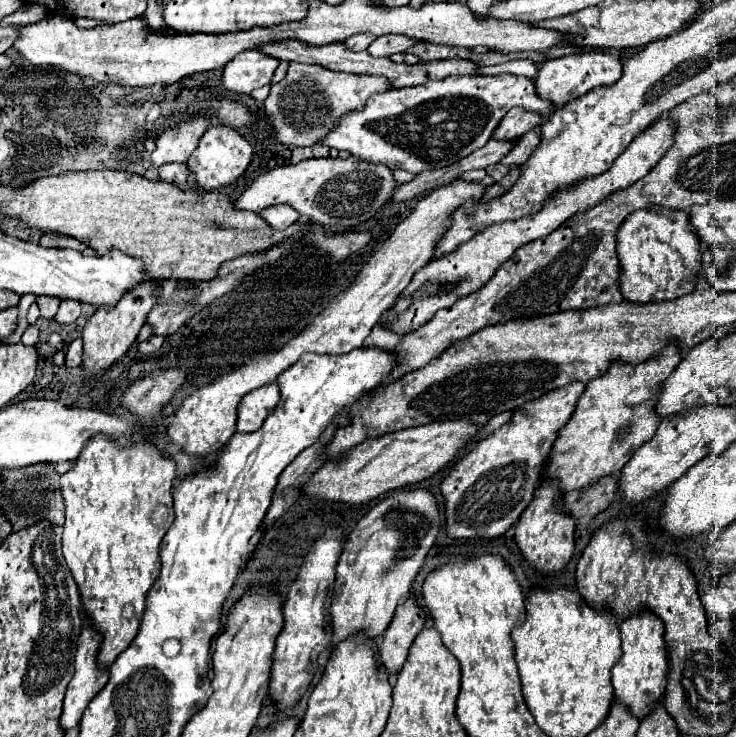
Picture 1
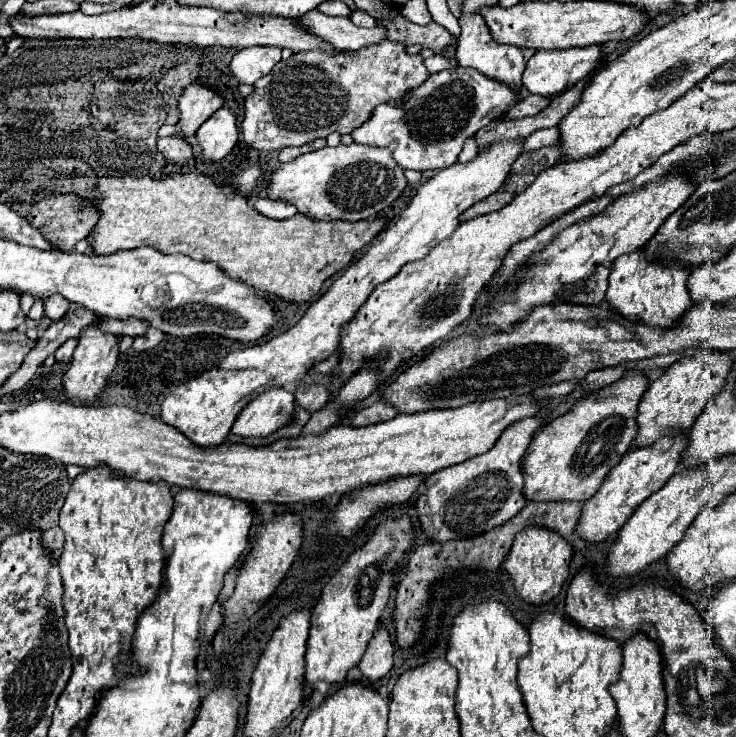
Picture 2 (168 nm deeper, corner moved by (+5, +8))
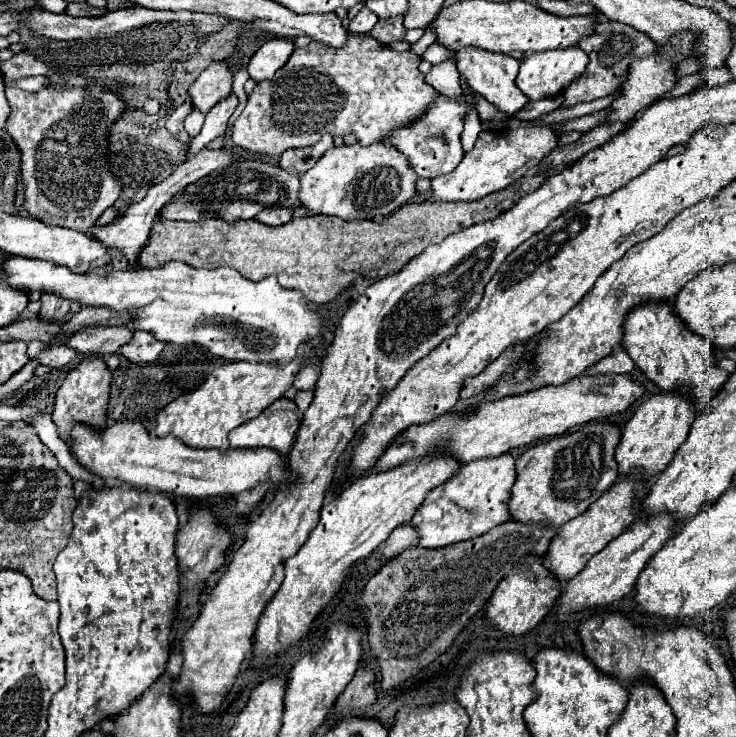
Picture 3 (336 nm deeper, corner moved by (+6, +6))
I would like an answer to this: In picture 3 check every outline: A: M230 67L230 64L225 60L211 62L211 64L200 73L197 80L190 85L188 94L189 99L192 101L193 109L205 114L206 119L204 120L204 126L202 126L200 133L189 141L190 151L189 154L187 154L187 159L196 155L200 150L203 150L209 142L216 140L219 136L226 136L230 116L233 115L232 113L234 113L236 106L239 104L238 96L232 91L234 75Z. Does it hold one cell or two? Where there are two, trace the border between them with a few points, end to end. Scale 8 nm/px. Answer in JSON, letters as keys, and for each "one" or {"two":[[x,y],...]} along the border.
{"A":{"two":[[232,92],[222,97],[206,114]]}}

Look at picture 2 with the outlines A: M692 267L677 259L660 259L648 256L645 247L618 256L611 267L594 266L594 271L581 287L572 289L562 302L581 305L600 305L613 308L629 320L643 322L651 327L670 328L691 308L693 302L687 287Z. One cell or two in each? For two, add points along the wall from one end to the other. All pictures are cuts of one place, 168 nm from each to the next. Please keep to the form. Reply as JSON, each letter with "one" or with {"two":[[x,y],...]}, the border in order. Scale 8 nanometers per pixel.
{"A":{"two":[[610,268],[607,276],[605,303]]}}

